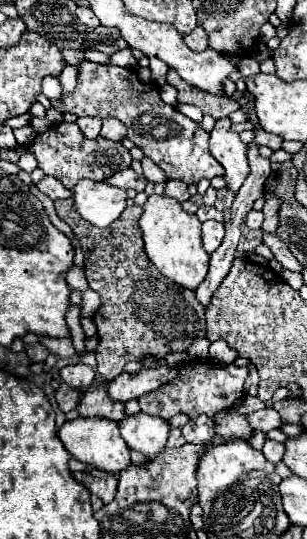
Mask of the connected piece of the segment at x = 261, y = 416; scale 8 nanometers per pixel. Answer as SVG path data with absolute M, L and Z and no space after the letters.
M265 407L261 411L255 411L255 413L247 415L247 419L253 429L261 429L265 433L271 429L281 429L281 425L283 425L281 415L273 407Z

